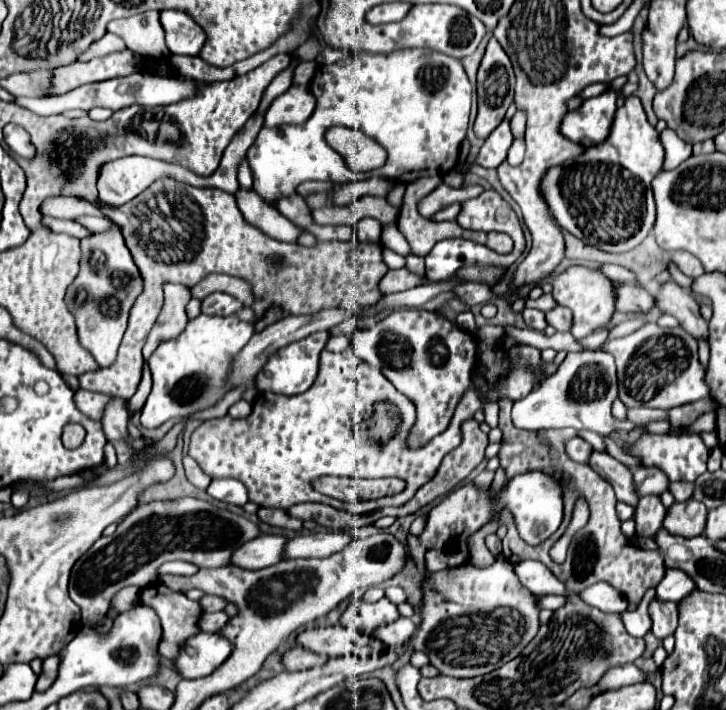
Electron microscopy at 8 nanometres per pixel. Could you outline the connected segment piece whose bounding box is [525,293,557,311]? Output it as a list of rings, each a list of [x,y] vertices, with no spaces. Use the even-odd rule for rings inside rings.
[[[549,293],[541,295],[537,301],[531,301],[531,299],[525,301],[525,307],[535,307],[535,309],[539,309],[539,311],[549,311],[549,309],[553,309],[555,305],[557,305],[557,303],[555,303],[555,299],[553,299]]]

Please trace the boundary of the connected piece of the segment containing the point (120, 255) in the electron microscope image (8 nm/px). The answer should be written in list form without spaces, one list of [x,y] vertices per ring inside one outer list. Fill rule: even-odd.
[[[113,223],[106,232],[81,239],[79,275],[77,281],[69,285],[65,303],[75,317],[81,347],[93,357],[109,357],[109,365],[115,361],[121,337],[127,328],[129,309],[135,297],[141,293],[141,285],[143,279],[133,263],[118,225]]]

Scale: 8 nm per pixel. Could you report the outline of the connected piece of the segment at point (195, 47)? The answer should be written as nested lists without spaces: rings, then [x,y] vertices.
[[[161,11],[161,23],[165,29],[165,41],[171,53],[177,55],[199,55],[205,33],[203,29],[183,11]]]

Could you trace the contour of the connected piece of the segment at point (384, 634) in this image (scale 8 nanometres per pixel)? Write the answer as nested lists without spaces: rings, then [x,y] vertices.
[[[399,617],[397,621],[393,621],[393,623],[377,629],[377,633],[371,633],[371,637],[383,641],[385,645],[403,645],[413,633],[415,633],[413,619]]]

